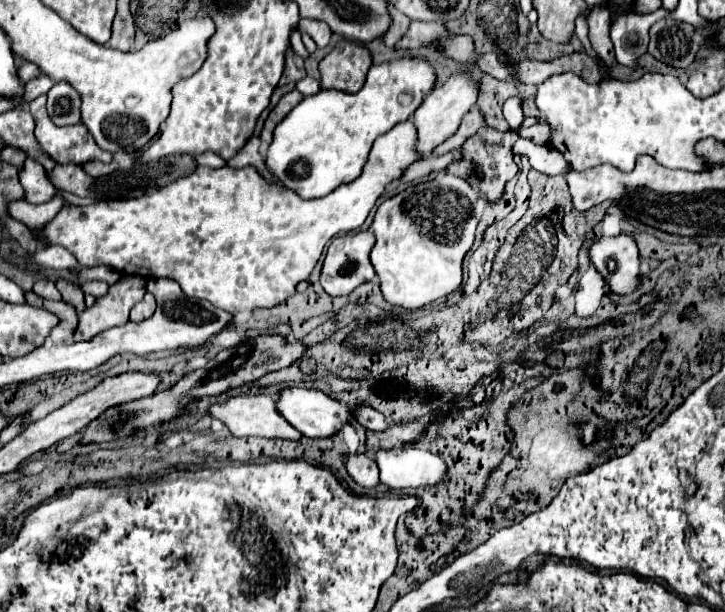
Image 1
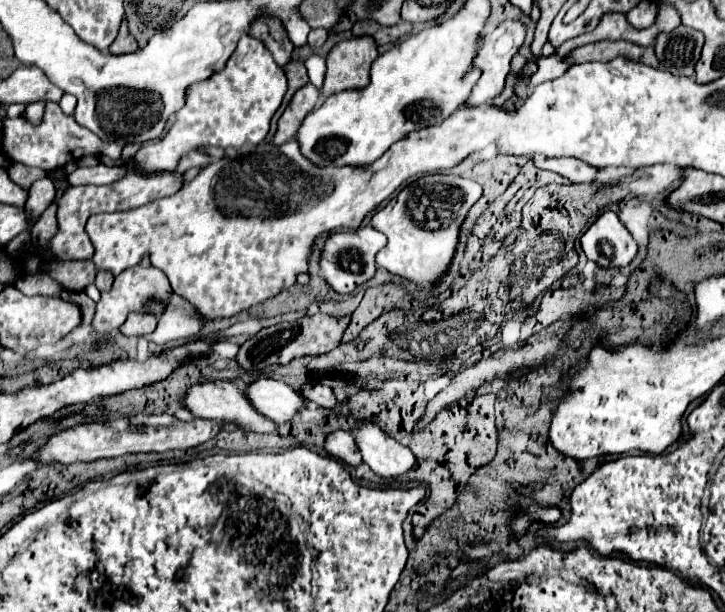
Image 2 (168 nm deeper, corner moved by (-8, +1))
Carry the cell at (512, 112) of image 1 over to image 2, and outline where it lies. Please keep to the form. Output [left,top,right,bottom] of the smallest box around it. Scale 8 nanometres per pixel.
[528,56,568,88]

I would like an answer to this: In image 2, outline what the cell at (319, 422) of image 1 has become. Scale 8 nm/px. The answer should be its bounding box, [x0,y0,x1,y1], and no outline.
[246,378,306,424]

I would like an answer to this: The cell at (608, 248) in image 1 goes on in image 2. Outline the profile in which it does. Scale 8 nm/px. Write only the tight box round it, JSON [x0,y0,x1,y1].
[580,212,638,266]

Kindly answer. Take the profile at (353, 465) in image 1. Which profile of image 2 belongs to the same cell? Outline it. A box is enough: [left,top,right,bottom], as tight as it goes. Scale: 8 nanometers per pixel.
[326,432,362,468]

